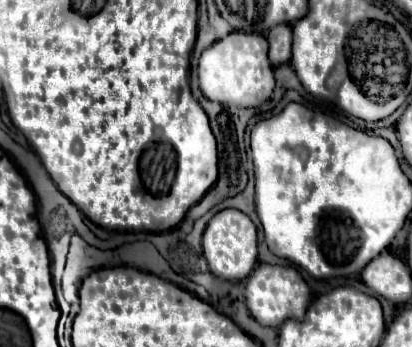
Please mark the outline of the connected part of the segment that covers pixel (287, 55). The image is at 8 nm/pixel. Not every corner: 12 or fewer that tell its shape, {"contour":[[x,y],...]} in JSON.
{"contour":[[291,26],[269,30],[269,60],[273,66],[291,60]]}

